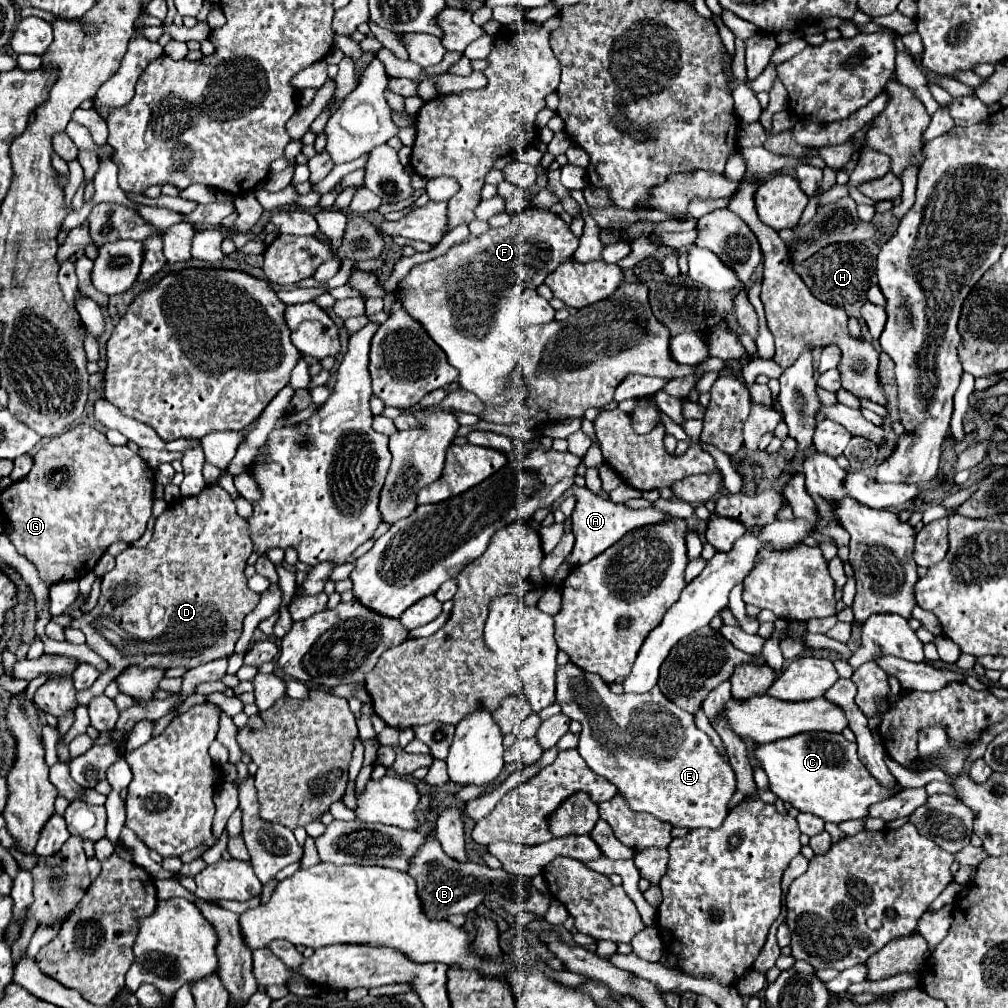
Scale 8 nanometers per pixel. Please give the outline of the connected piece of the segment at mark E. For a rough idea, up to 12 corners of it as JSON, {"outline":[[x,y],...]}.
{"outline":[[569,661],[557,703],[633,811],[721,827],[731,763],[663,697]]}

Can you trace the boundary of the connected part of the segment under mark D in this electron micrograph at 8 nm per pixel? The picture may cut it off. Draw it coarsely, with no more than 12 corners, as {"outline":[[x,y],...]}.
{"outline":[[223,487],[179,497],[71,627],[111,665],[231,655],[259,595]]}

